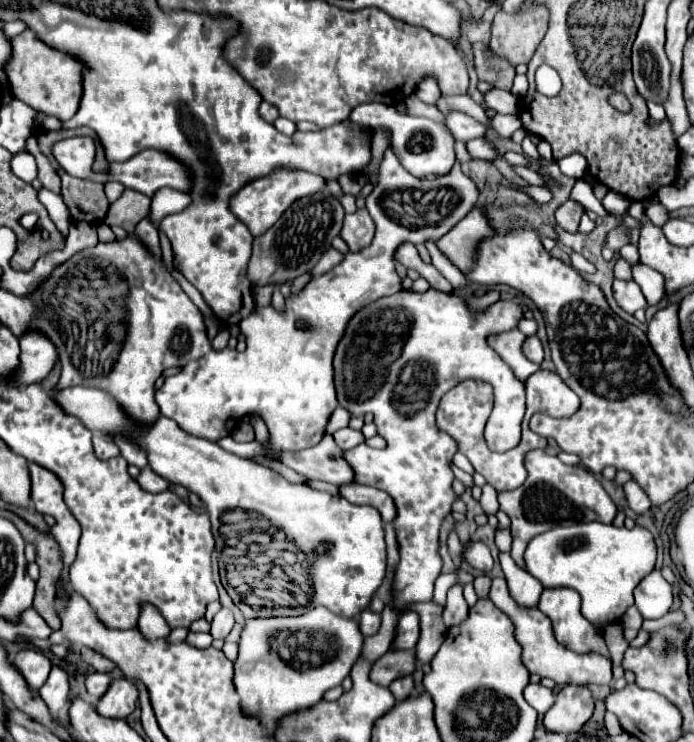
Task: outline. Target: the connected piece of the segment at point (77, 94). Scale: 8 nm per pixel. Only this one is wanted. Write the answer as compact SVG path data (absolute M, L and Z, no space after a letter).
M30 29L12 39L12 49L14 53L10 63L6 65L6 75L10 79L14 97L36 111L60 117L60 121L68 121L70 117L74 117L82 99L82 61L78 61L72 55L68 57L68 53L60 53L58 49L46 45Z

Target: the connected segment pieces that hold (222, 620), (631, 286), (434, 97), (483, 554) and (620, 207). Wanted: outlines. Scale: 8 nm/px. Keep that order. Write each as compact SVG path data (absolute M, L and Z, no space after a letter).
M220 609L212 621L212 629L210 629L210 635L214 639L226 639L226 635L232 631L234 627L234 617L232 617L232 611L230 609Z
M616 279L614 281L614 297L618 301L618 305L628 311L628 313L636 313L638 309L644 309L646 307L646 297L640 289L640 285L630 279L630 281L622 281L622 279Z
M424 77L420 81L420 85L416 87L416 95L418 99L422 99L424 103L436 103L440 99L440 87L438 87L438 81L432 79L432 77Z
M472 543L464 549L464 559L480 571L488 571L488 551L490 549L484 543Z
M608 191L608 195L602 199L602 205L604 205L604 209L608 209L608 211L612 211L612 213L622 215L622 213L628 211L630 201L628 201L624 195L616 193L616 191Z

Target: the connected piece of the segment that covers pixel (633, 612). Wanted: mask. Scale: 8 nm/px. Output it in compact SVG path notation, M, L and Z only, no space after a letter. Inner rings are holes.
M633 605L622 616L621 625L624 628L640 630L643 623L643 617L638 609Z

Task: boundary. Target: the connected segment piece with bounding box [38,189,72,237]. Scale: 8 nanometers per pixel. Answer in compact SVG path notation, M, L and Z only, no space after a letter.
M38 189L38 199L48 209L50 219L56 223L56 227L62 231L62 235L67 237L72 218L66 211L66 205L64 205L62 197L48 191L48 189Z

